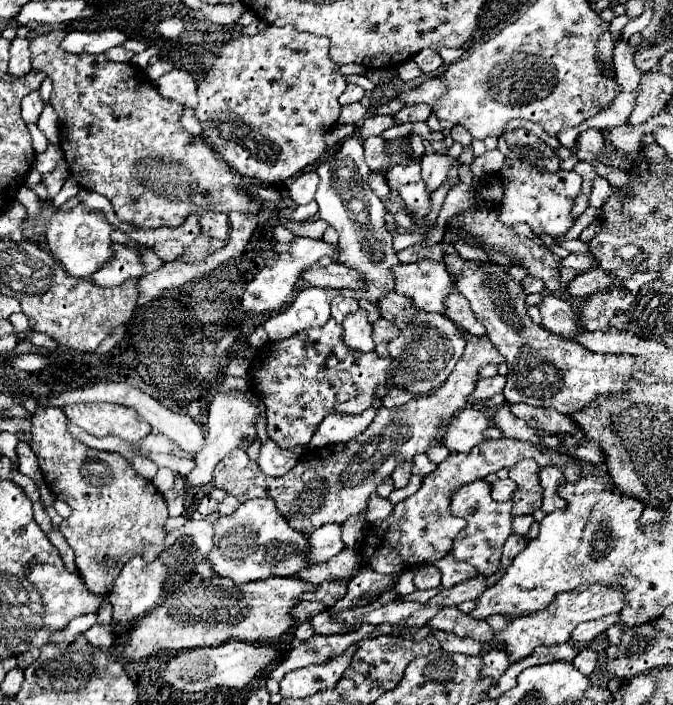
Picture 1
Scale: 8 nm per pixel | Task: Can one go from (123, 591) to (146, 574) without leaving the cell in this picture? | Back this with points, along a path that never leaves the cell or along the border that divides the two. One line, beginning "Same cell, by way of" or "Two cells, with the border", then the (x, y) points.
Same cell, by way of (138, 591)

